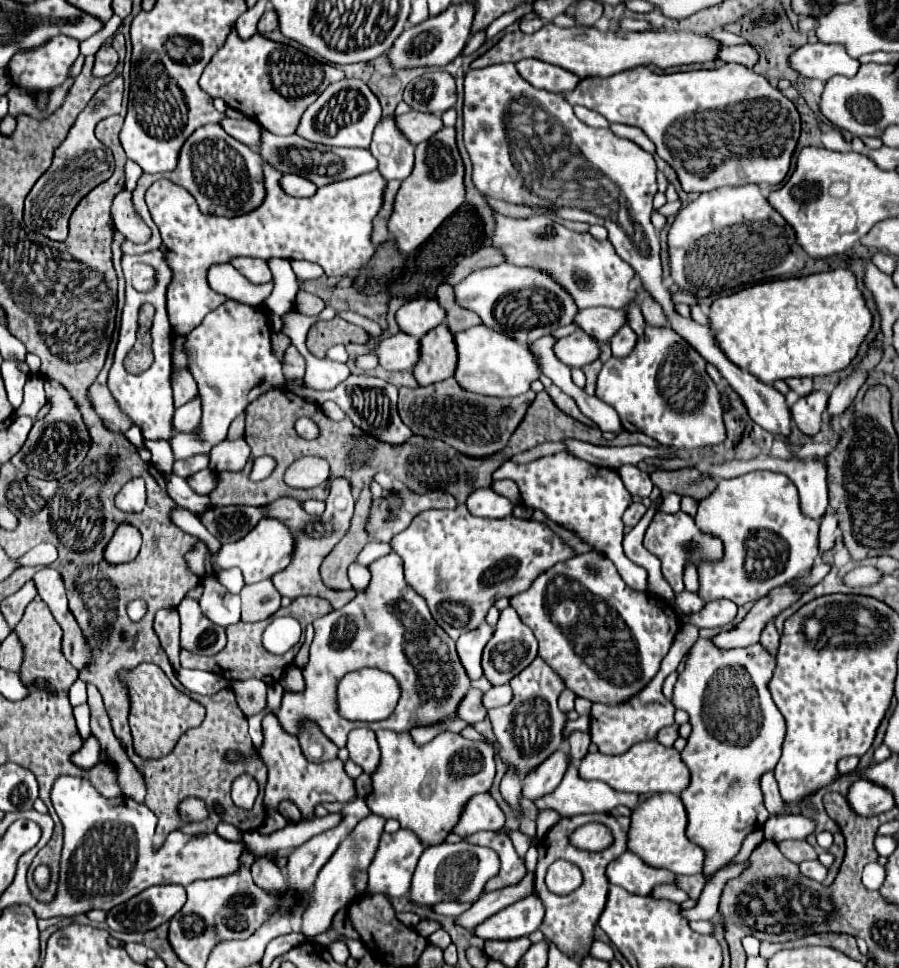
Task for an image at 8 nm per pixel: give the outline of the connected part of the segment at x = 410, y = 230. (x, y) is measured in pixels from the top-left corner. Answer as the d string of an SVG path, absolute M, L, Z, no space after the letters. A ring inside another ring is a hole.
M442 128L430 140L416 146L414 170L402 182L394 200L394 212L388 220L388 232L394 236L396 248L402 254L418 248L464 202L464 164L454 136L454 128Z

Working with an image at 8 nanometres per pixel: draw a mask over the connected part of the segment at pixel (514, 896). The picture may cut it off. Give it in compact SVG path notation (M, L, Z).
M526 874L526 878L516 886L508 886L504 890L482 894L482 898L470 910L466 910L464 914L454 918L454 924L462 926L462 928L468 928L468 930L474 930L488 916L492 916L498 910L502 910L502 908L506 908L506 906L530 896L532 892L534 892L534 876Z

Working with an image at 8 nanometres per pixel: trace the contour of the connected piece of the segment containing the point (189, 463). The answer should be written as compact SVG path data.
M198 454L198 456L190 456L186 460L176 460L172 474L176 476L192 476L202 468L208 468L210 464L210 454Z

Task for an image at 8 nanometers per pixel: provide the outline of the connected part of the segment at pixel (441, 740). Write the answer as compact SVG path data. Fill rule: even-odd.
M378 730L376 736L382 756L378 768L370 774L372 792L366 796L366 806L378 816L396 818L402 828L412 830L426 846L440 844L458 822L470 796L488 792L492 786L496 762L490 740L474 742L444 732L424 746L416 746L408 732Z

